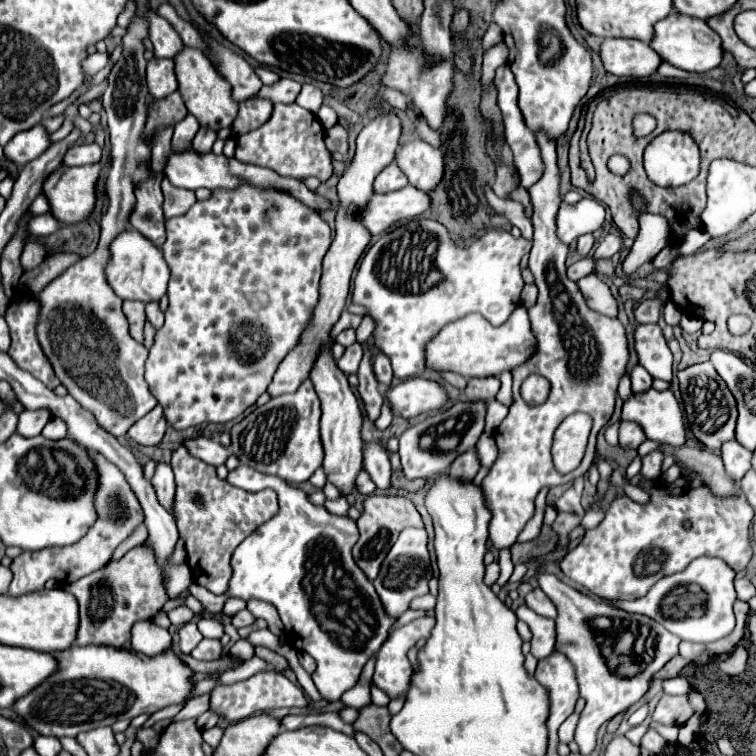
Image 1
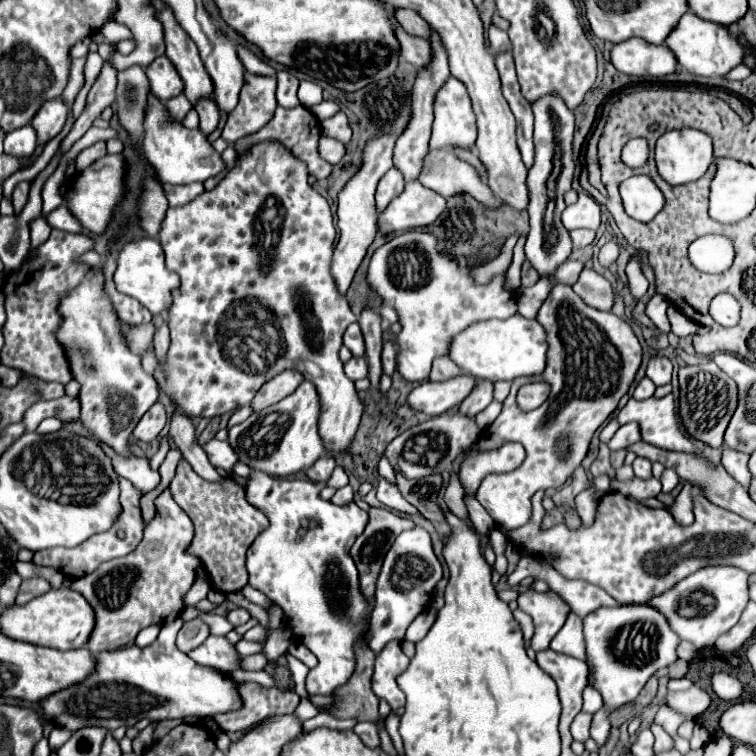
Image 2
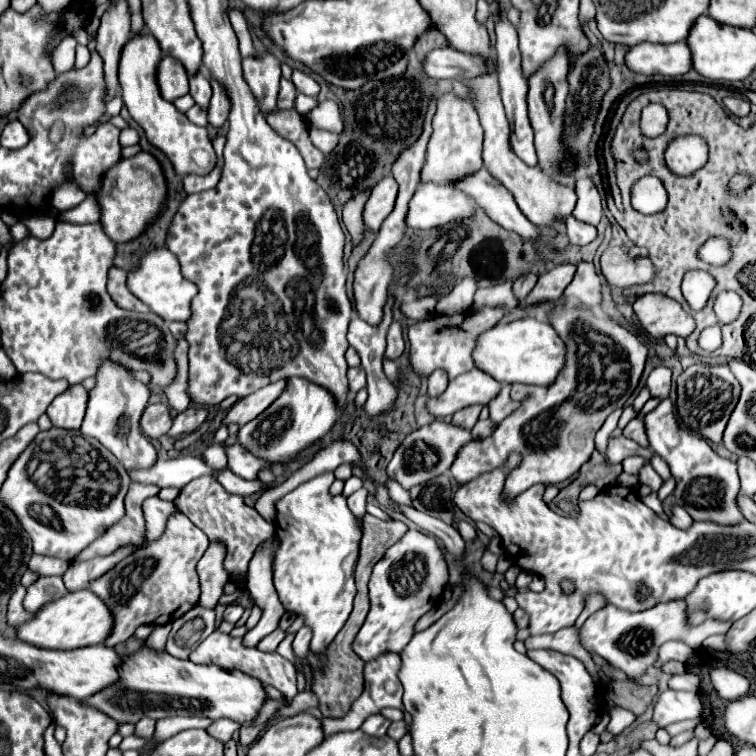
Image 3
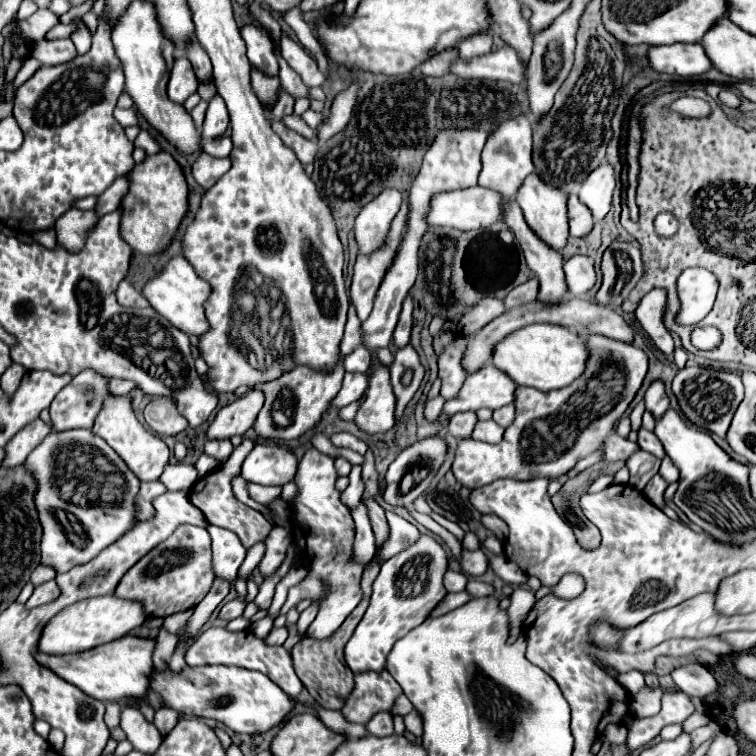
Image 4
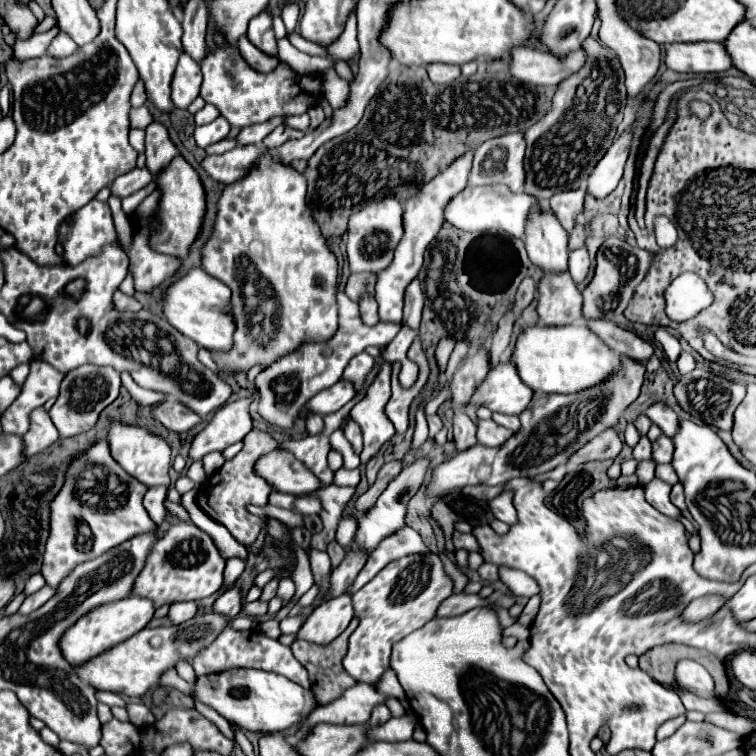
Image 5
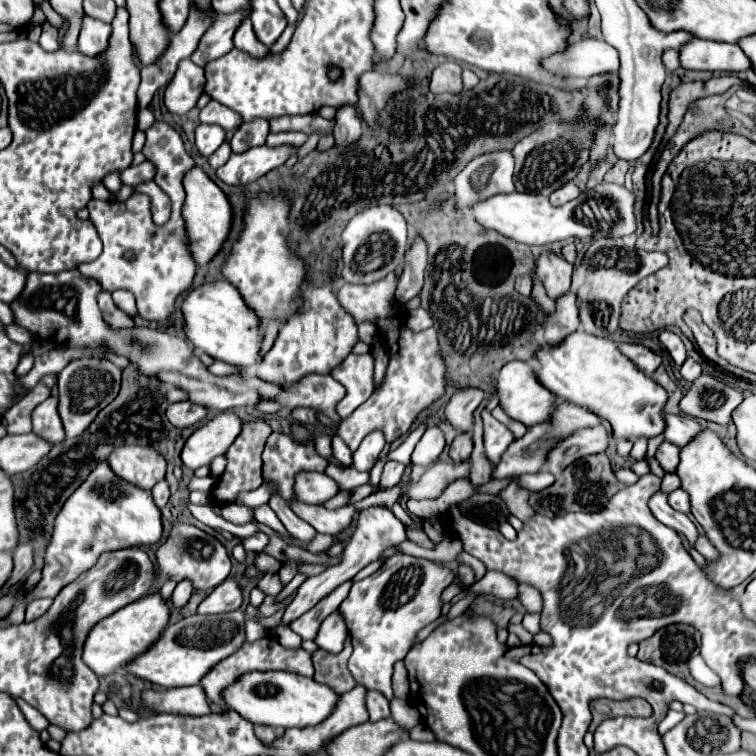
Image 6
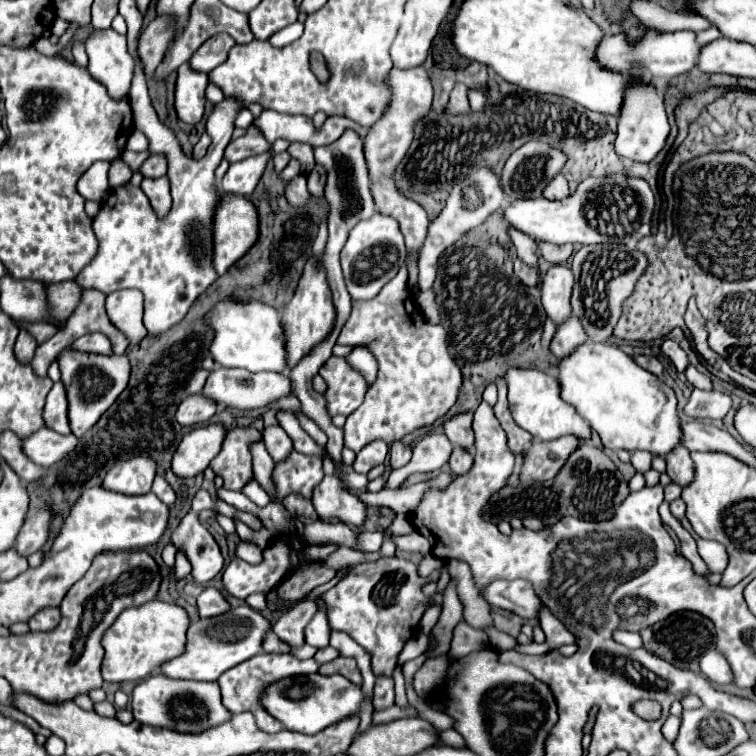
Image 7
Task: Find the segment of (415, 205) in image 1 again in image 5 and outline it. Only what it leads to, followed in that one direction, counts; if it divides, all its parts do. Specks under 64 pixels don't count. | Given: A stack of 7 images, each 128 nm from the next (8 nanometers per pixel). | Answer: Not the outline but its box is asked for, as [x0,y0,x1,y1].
[444,184,538,238]

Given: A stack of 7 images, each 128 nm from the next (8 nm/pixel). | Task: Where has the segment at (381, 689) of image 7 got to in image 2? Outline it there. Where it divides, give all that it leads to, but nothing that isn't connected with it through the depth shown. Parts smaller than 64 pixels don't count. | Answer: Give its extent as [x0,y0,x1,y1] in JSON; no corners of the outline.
[354,722,380,748]

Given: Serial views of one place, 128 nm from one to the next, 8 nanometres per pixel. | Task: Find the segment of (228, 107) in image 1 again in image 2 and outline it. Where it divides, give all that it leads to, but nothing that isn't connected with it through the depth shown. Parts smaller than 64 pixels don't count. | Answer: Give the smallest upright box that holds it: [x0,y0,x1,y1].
[158,8,214,106]

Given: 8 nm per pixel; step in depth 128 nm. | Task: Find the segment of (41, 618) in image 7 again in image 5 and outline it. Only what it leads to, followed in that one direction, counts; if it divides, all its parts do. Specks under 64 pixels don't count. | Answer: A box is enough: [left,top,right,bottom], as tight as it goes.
[20,584,56,614]

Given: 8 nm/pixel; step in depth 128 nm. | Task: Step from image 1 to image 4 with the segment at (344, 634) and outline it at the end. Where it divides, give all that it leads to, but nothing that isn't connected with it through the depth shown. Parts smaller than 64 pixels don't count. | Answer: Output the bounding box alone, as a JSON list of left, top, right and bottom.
[282,448,364,640]

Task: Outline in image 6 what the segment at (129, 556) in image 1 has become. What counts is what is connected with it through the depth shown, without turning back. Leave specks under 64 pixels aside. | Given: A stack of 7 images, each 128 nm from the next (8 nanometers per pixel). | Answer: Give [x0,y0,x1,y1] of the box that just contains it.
[150,524,230,594]

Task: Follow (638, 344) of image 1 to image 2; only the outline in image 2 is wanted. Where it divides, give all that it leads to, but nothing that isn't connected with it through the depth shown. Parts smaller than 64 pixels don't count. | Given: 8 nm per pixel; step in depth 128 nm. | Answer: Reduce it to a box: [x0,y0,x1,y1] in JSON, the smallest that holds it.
[646,356,672,386]

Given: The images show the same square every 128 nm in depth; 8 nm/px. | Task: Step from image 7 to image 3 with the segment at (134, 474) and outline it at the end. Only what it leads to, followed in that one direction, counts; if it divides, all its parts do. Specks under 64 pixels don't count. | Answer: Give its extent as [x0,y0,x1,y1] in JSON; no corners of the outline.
[80,360,156,468]

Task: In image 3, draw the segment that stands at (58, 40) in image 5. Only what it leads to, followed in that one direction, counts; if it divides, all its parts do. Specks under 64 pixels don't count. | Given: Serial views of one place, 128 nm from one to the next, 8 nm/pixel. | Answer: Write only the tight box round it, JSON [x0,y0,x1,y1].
[52,36,76,74]

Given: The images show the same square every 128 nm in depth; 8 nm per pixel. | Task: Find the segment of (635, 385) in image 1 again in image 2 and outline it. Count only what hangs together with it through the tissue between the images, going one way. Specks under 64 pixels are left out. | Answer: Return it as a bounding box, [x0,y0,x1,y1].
[634,376,656,400]

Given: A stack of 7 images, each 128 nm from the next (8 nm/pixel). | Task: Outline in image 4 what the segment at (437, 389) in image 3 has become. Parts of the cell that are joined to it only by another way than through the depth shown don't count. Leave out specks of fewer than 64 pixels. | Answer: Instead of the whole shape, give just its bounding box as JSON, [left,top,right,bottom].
[426,394,444,420]

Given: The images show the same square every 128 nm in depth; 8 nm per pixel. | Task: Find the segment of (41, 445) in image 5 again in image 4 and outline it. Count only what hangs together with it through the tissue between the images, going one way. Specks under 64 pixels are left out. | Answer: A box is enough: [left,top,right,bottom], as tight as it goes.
[2,418,52,468]

